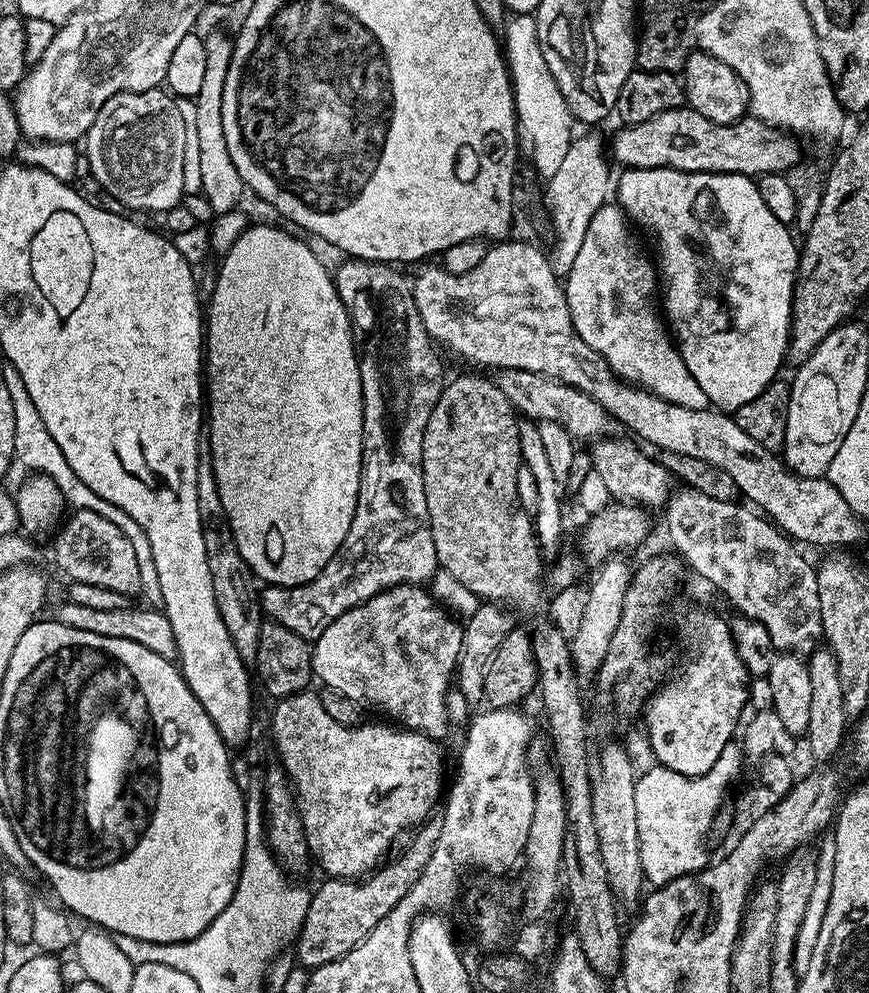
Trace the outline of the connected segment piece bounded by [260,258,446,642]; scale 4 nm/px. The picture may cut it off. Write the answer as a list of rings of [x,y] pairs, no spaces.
[[[348,258],[335,266],[334,279],[336,289],[340,295],[342,306],[348,315],[348,321],[352,323],[352,338],[359,345],[358,355],[360,357],[359,372],[362,378],[362,394],[363,394],[363,462],[362,474],[360,475],[360,489],[358,490],[358,502],[354,510],[354,522],[350,522],[350,534],[346,534],[346,538],[342,542],[342,546],[334,554],[334,558],[330,558],[330,562],[318,573],[313,580],[305,584],[296,584],[292,588],[284,588],[281,584],[267,585],[260,593],[260,607],[263,615],[268,620],[278,622],[282,626],[286,626],[286,630],[294,630],[294,634],[298,634],[302,639],[309,642],[315,642],[322,634],[322,630],[326,630],[326,626],[330,626],[330,622],[334,622],[334,618],[338,618],[342,614],[346,614],[346,610],[350,610],[354,606],[358,606],[362,602],[366,602],[370,598],[374,598],[380,592],[385,592],[388,588],[393,588],[399,584],[419,584],[431,581],[433,573],[437,571],[436,551],[434,550],[434,538],[432,537],[432,527],[430,526],[430,518],[426,510],[426,490],[424,489],[424,479],[422,478],[422,438],[426,430],[426,422],[430,418],[430,414],[434,410],[434,406],[440,397],[440,391],[443,390],[446,383],[446,375],[444,376],[444,368],[440,365],[440,360],[436,357],[437,349],[434,342],[429,336],[428,331],[424,328],[422,318],[418,314],[418,306],[414,302],[414,294],[412,293],[412,285],[409,277],[404,277],[399,267],[393,266],[387,262],[379,260],[357,260]]]

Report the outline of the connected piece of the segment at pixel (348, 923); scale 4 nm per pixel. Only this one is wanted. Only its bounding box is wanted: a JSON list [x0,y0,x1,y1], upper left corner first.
[295,819,440,970]

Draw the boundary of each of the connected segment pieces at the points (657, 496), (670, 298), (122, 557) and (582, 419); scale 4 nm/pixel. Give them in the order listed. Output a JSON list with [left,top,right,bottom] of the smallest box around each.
[[590,438,674,510],[614,168,800,414],[55,508,140,598],[494,368,618,442]]

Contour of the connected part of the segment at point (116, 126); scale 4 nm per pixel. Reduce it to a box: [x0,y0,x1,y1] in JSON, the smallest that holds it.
[86,87,190,212]

